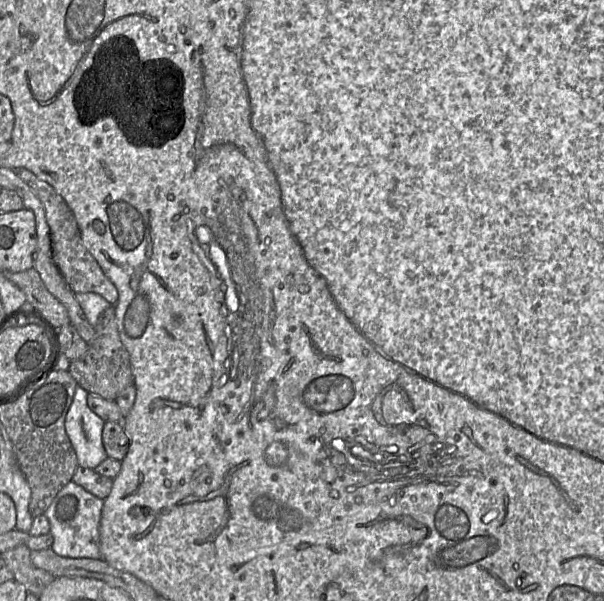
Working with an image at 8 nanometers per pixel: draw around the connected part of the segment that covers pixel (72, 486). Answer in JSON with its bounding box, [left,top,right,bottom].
[45,481,104,558]

